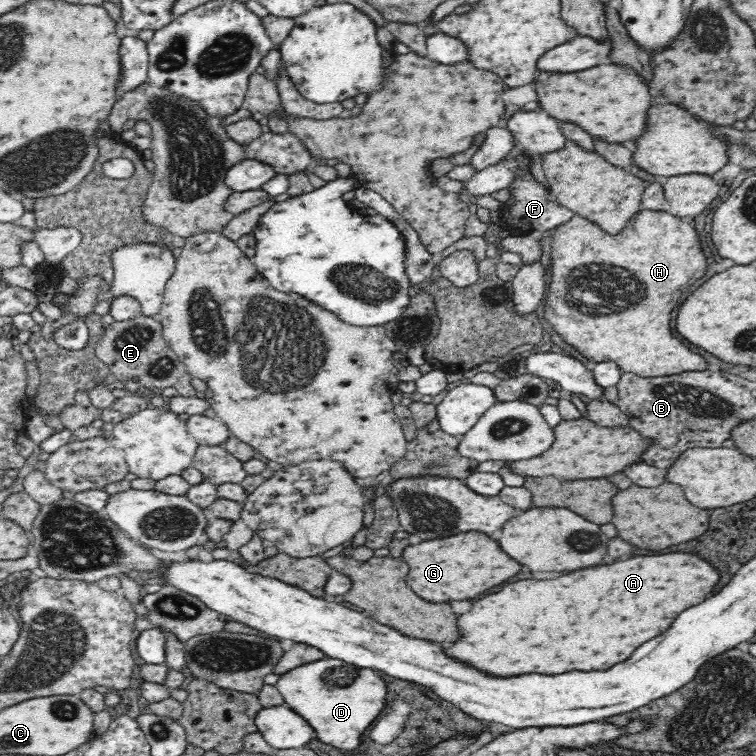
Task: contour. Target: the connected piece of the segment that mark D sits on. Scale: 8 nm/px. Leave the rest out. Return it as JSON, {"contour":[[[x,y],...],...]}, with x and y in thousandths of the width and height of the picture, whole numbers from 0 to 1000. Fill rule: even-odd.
{"contour":[[[433,869],[377,889],[369,894],[364,905],[365,911],[368,911],[382,937],[392,943],[397,943],[397,947],[410,956],[417,976],[452,995],[474,992],[478,981],[481,980],[478,978],[479,971],[503,947],[503,942],[508,939],[511,933],[512,907],[505,896],[497,894],[492,885],[476,884],[474,892],[468,892],[468,889],[471,886],[468,886],[466,878]]]}

